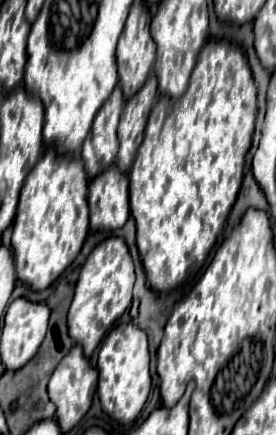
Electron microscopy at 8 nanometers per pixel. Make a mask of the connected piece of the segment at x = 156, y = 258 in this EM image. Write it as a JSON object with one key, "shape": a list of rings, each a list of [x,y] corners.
{"shape":[[[208,40],[198,56],[196,68],[190,76],[190,86],[182,98],[160,98],[158,104],[154,104],[144,140],[128,172],[130,212],[138,230],[136,244],[146,270],[146,284],[152,290],[174,290],[188,278],[188,274],[200,272],[204,266],[218,234],[226,224],[230,208],[236,202],[244,176],[244,158],[252,144],[254,122],[256,84],[248,60],[236,44],[226,40]]]}

